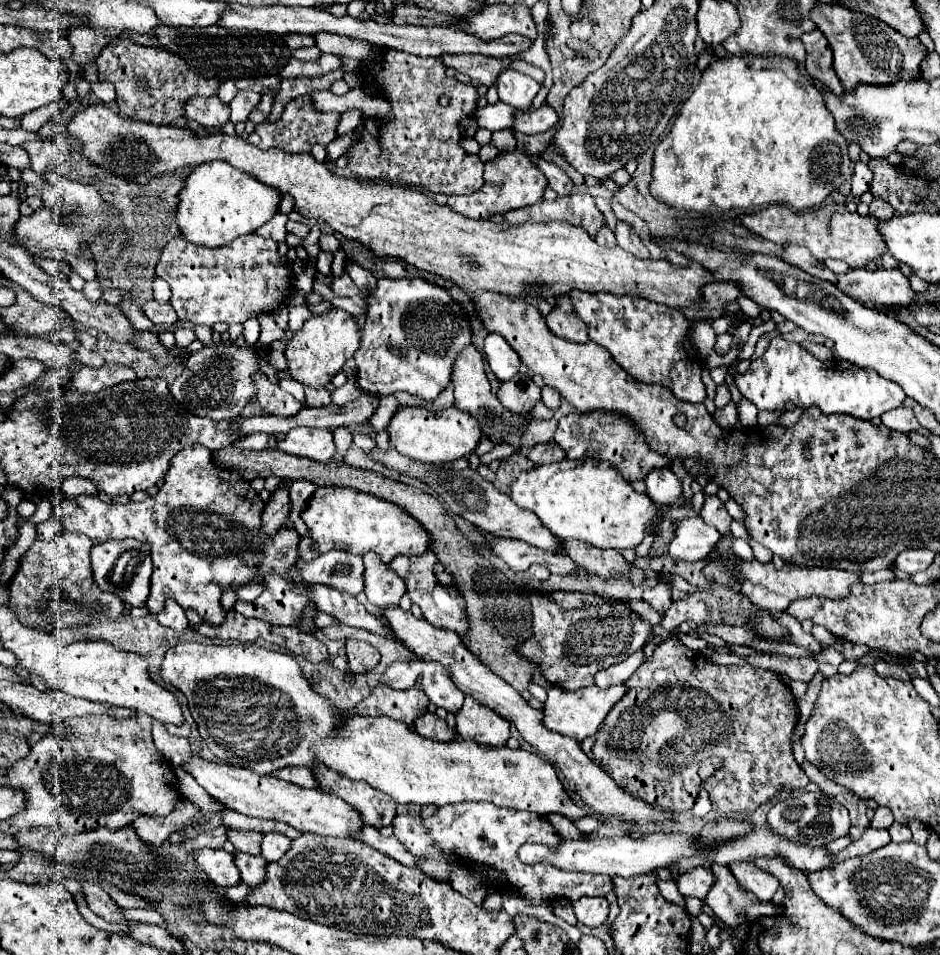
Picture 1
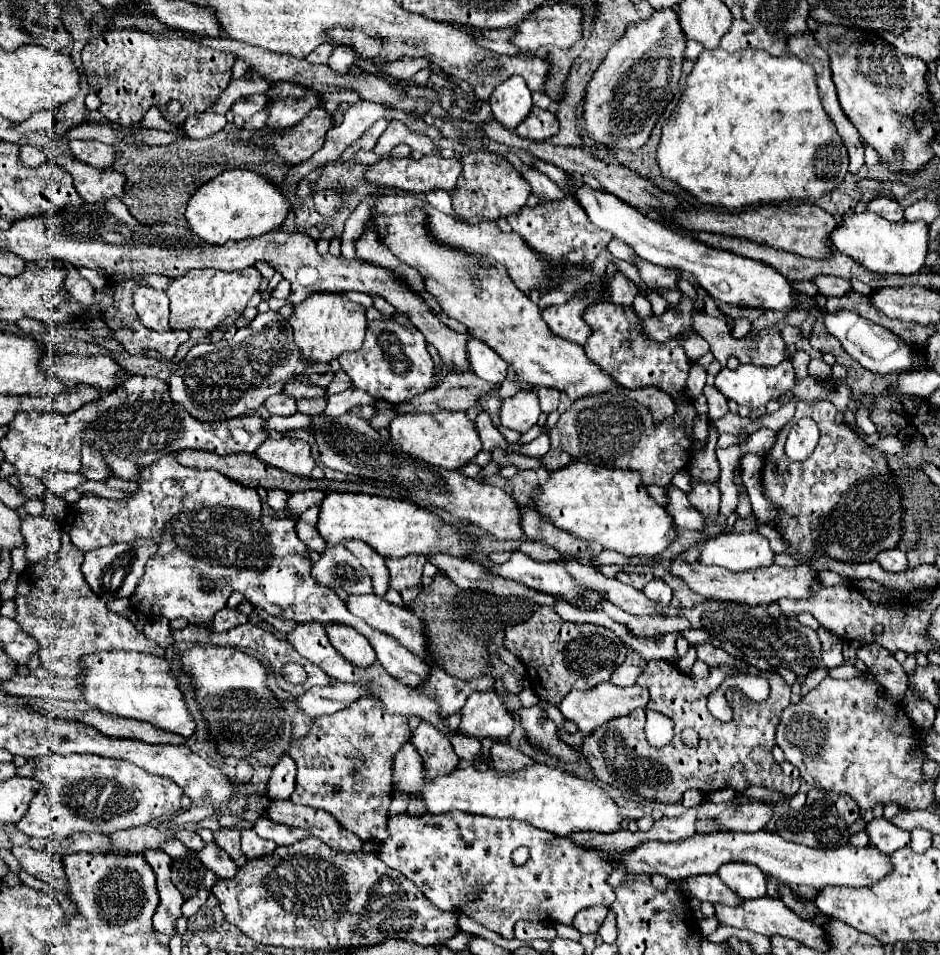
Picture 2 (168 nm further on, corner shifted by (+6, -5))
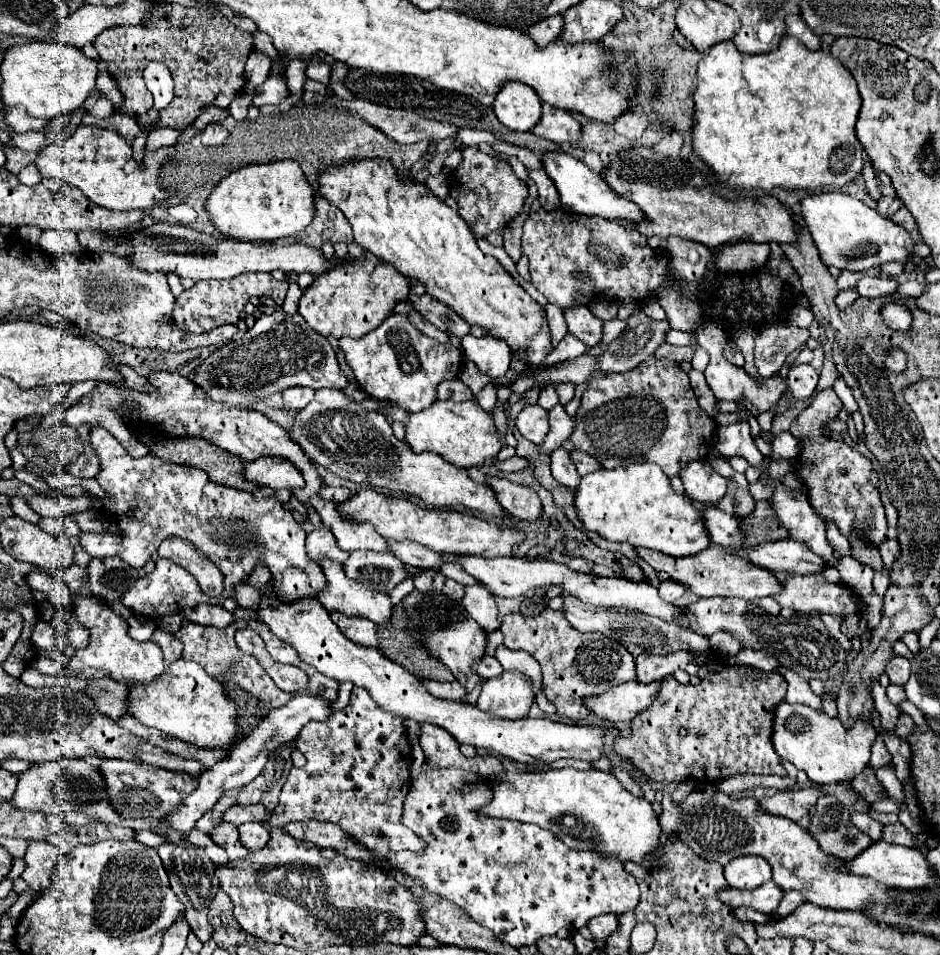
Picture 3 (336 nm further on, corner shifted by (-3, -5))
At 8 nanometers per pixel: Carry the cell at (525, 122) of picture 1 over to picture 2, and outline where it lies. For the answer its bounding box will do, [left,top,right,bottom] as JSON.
[515,106,559,140]

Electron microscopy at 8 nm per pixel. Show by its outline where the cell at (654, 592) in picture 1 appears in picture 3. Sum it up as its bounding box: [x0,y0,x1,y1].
[658,580,686,602]

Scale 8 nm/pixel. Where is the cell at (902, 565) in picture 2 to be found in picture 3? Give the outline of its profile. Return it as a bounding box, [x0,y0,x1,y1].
[880,540,900,568]

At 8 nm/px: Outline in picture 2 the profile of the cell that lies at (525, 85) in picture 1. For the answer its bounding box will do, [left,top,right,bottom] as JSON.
[491,76,531,130]

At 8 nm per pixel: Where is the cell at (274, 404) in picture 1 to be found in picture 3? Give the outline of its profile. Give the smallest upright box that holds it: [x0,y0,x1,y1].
[282,386,314,412]

